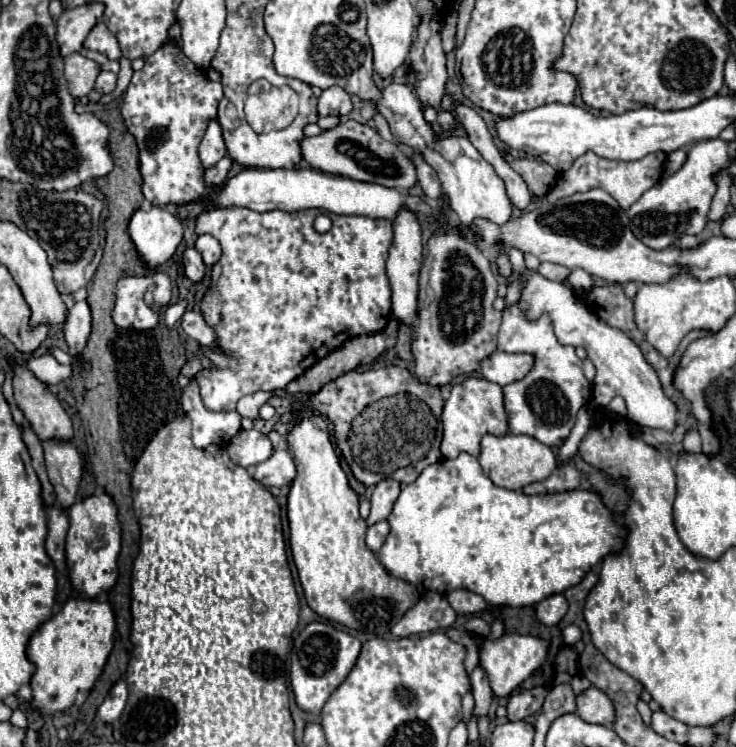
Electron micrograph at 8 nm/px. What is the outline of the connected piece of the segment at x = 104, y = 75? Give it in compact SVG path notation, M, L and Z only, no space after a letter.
M100 71L100 75L96 77L96 89L104 95L104 93L112 93L114 87L116 87L116 73Z

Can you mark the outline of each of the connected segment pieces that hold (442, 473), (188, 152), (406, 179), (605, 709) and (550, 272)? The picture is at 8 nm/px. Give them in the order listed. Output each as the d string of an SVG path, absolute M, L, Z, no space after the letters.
M468 453L426 467L414 483L402 487L388 525L390 535L378 551L378 559L390 575L412 583L418 591L448 593L466 589L482 595L490 605L508 607L536 605L548 595L578 585L602 557L618 553L626 537L624 527L612 519L612 513L596 493L574 489L554 495L526 495L522 491L496 487L490 477L484 475L478 459Z
M168 41L154 55L150 55L140 71L132 75L130 85L120 103L122 121L138 145L142 193L154 205L180 205L204 195L204 167L198 157L198 145L212 119L218 117L218 103L222 99L222 85L210 81L178 47Z
M358 121L338 123L334 129L326 129L320 135L304 137L300 143L302 159L310 163L310 167L320 169L324 173L350 177L354 181L378 183L384 187L402 187L410 189L416 185L416 167L412 161L412 149L404 149L398 143L386 141L378 135L376 129L362 125Z
M590 687L576 697L576 713L586 723L598 723L606 727L612 727L614 723L614 705L608 695L596 687Z
M542 263L538 267L538 273L544 275L546 279L550 279L550 281L564 281L568 277L570 269L568 267L560 267L556 263Z

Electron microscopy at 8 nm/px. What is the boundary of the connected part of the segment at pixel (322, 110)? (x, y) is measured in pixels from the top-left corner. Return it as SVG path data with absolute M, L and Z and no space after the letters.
M328 87L318 99L318 115L348 115L352 111L350 95L342 87Z

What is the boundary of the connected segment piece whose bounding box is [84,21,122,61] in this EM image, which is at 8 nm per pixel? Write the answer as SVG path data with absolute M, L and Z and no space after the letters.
M98 21L94 25L94 29L88 33L84 47L90 49L90 51L98 51L98 53L102 53L102 55L106 55L108 59L114 59L114 61L118 61L122 57L122 51L120 51L116 37L108 31L108 27L102 21Z

